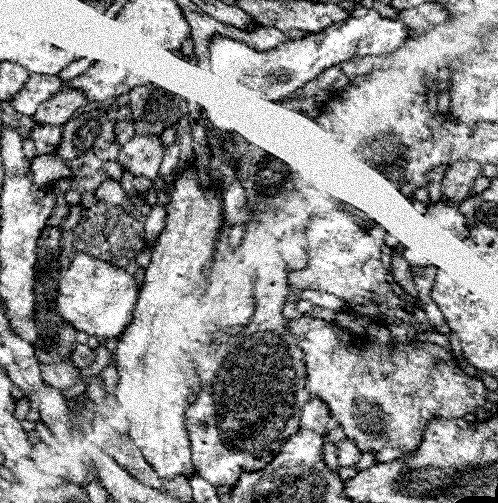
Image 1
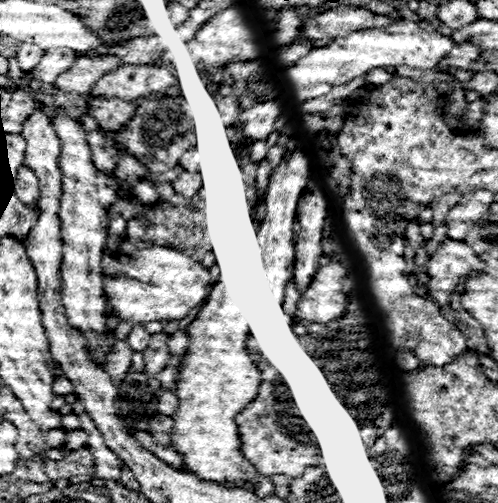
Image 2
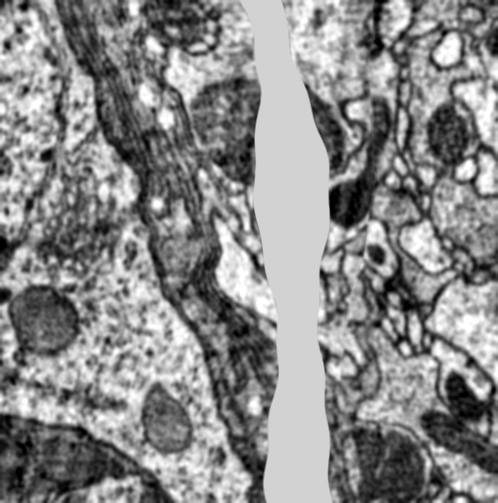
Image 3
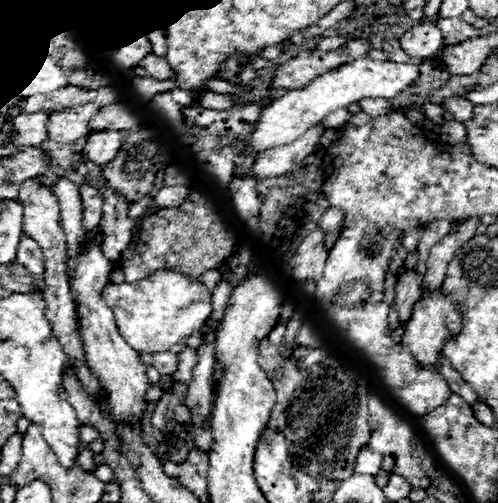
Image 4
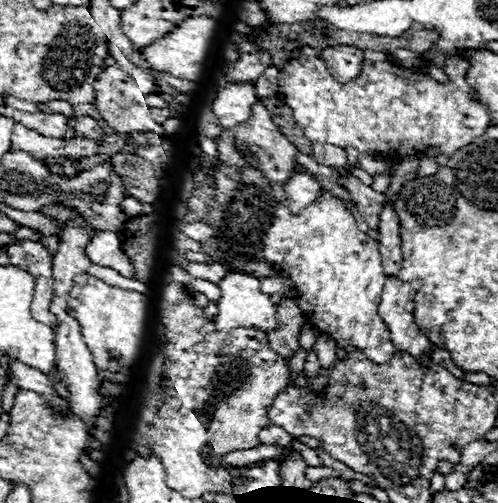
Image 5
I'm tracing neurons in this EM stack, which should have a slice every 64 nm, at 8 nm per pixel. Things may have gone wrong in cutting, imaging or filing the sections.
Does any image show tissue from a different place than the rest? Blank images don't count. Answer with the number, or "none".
3

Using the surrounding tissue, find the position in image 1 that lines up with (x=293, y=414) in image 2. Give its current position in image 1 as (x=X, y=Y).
(x=229, y=419)

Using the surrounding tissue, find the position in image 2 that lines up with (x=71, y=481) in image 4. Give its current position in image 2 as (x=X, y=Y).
(x=36, y=429)

